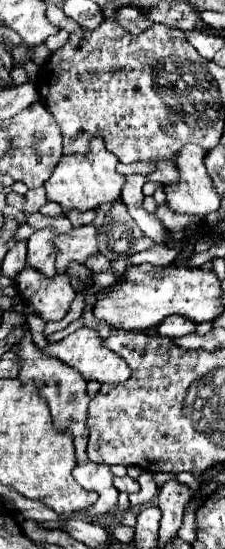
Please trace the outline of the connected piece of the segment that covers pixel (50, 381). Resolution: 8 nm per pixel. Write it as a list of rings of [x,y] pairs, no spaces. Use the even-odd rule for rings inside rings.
[[[25,329],[25,335],[17,341],[17,357],[19,357],[19,379],[25,383],[25,381],[39,381],[43,383],[45,387],[41,389],[41,396],[47,399],[49,407],[51,407],[51,415],[53,415],[53,421],[57,427],[61,429],[71,429],[71,433],[75,435],[75,453],[77,453],[77,461],[87,461],[87,455],[85,455],[85,443],[87,443],[87,427],[85,427],[85,411],[87,411],[87,403],[90,401],[90,397],[87,397],[87,389],[85,389],[85,379],[73,371],[73,367],[61,363],[59,359],[55,357],[49,357],[49,355],[43,355],[37,345],[33,343],[31,339],[31,333],[29,329]],[[71,397],[77,397],[75,403],[71,403]],[[73,421],[73,425],[71,425]]]

